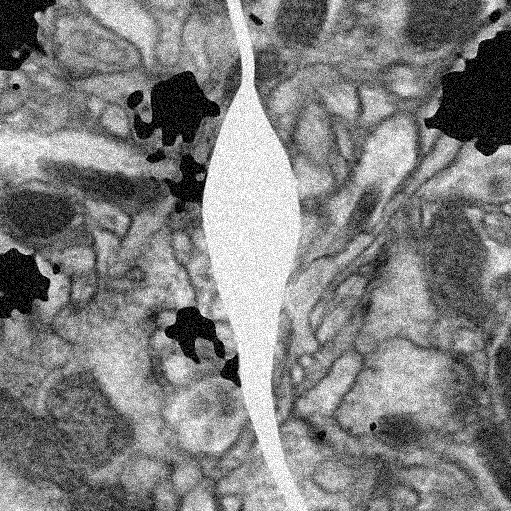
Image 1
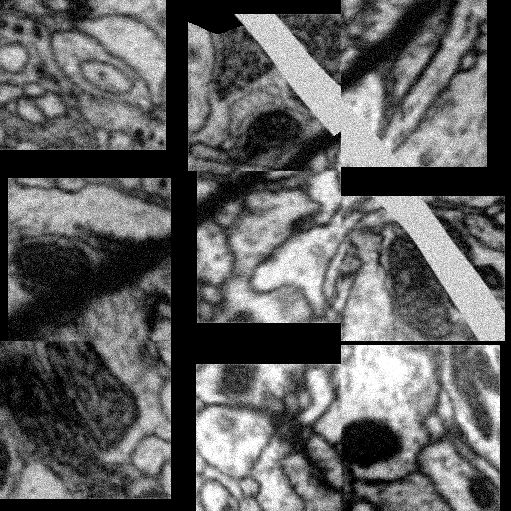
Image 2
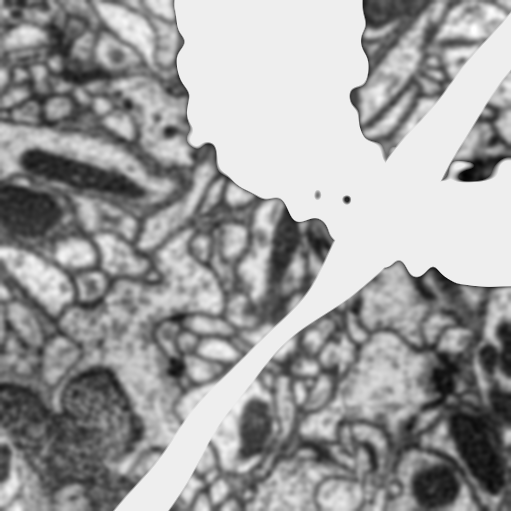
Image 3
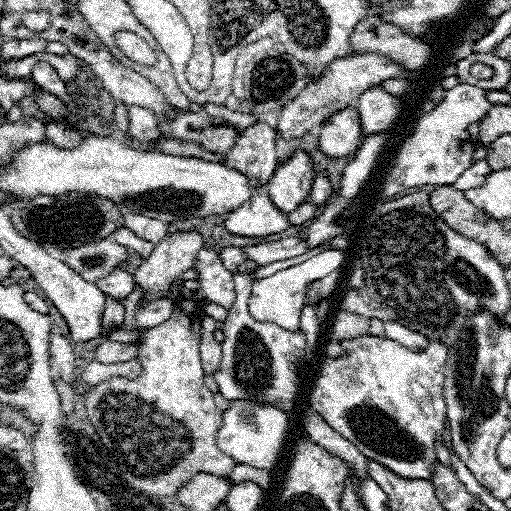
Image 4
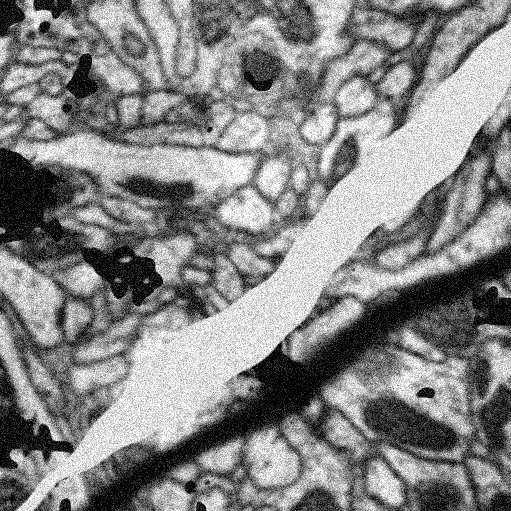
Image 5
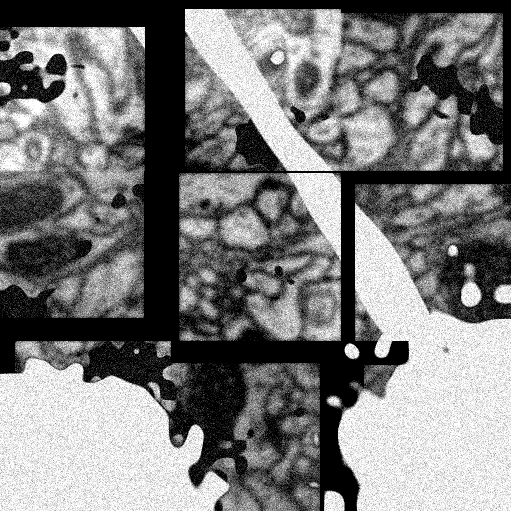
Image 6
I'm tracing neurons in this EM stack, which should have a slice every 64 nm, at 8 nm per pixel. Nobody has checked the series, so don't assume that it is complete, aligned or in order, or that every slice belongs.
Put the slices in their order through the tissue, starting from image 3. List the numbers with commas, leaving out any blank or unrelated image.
3, 1, 2, 4, 5, 6

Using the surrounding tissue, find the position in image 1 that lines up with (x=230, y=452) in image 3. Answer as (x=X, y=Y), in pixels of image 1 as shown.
(x=196, y=431)

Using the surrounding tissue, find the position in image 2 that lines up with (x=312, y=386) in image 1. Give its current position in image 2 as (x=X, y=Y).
(x=320, y=414)

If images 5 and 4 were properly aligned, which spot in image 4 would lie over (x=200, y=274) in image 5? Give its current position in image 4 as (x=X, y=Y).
(x=196, y=284)

